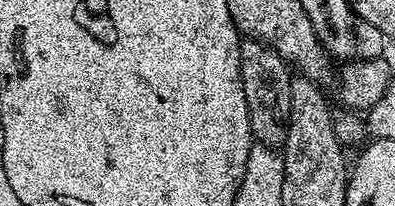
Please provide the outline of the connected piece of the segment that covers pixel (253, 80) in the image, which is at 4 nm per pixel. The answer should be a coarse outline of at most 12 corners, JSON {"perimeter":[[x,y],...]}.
{"perimeter":[[246,38],[240,74],[251,137],[285,145],[292,72],[274,48]]}

